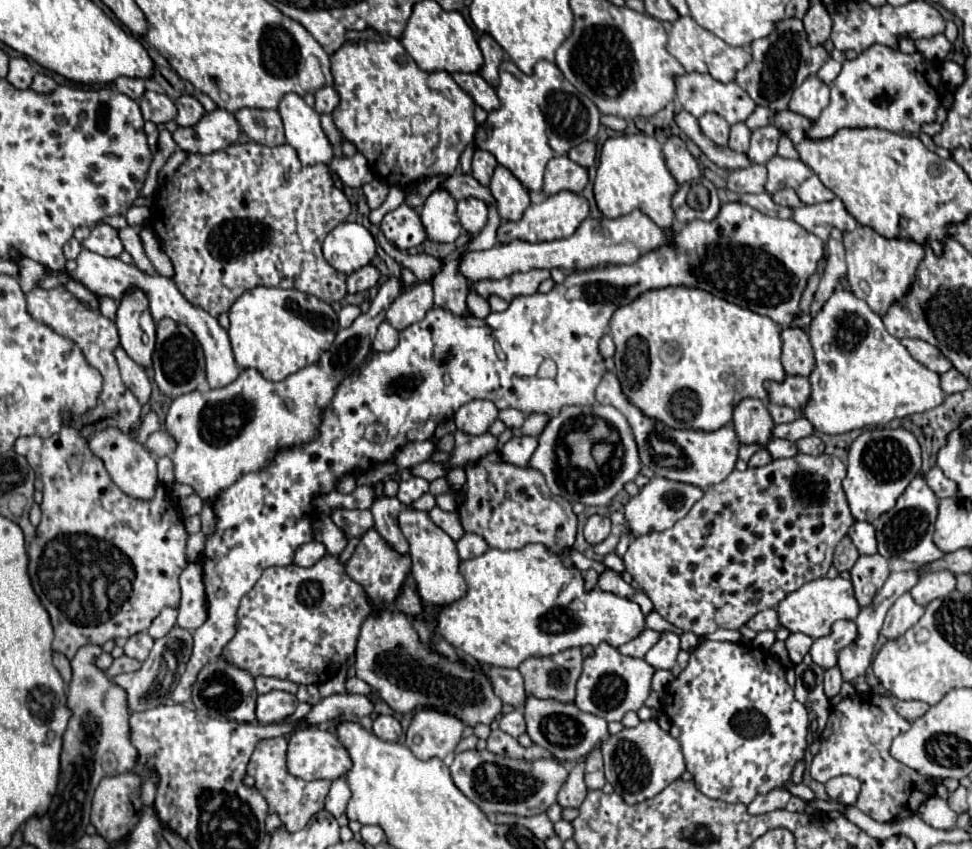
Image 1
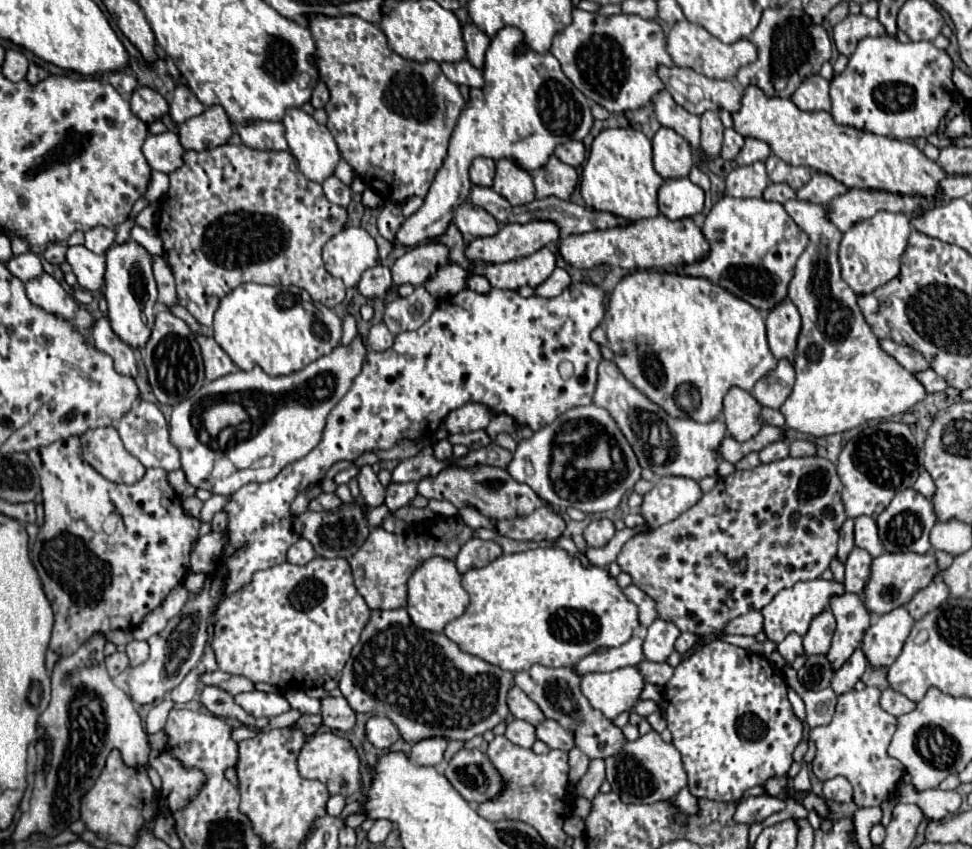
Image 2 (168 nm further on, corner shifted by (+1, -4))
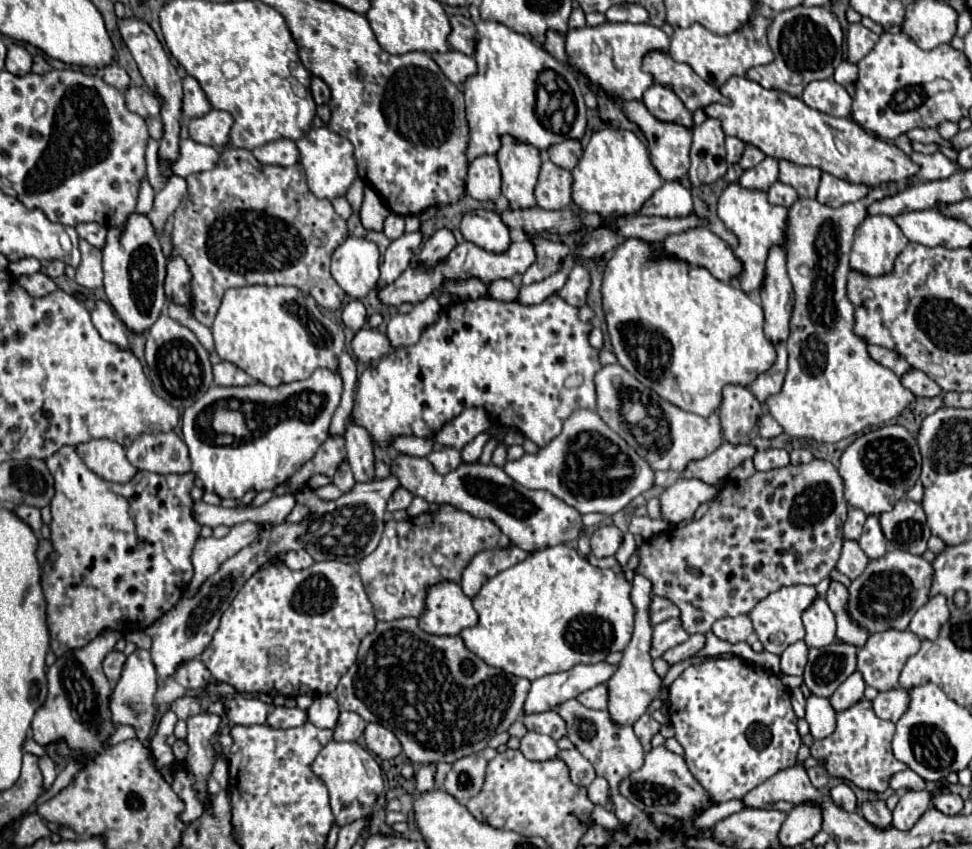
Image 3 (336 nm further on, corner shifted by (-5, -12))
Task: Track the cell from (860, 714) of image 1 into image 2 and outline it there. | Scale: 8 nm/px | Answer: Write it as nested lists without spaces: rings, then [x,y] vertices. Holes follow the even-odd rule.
[[[866,687],[864,691],[852,689],[840,695],[832,723],[814,727],[808,733],[808,739],[816,743],[816,757],[812,761],[814,775],[820,781],[836,775],[846,777],[854,787],[854,803],[858,807],[880,805],[886,797],[896,793],[896,785],[904,775],[904,765],[886,753],[896,729],[896,717],[880,707],[878,697],[878,687]]]

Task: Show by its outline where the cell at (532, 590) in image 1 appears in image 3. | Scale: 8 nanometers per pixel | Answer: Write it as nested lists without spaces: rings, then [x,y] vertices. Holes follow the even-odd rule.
[[[548,547],[540,553],[530,553],[524,561],[498,573],[480,587],[480,593],[472,599],[480,617],[478,625],[462,629],[460,637],[466,649],[476,653],[484,663],[530,681],[568,671],[578,663],[600,663],[608,653],[624,651],[632,637],[636,609],[632,609],[630,589],[632,585],[624,575],[590,565],[574,547]]]

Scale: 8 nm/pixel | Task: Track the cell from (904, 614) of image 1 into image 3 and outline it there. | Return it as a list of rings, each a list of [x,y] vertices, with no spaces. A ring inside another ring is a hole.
[[[888,629],[874,633],[868,643],[858,651],[858,669],[866,685],[888,691],[898,687],[898,675],[908,661],[920,649],[920,639],[910,631]]]

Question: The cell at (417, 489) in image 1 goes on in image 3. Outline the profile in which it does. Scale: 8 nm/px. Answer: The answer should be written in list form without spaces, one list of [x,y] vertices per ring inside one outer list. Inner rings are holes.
[[[400,487],[400,489],[396,489],[394,495],[390,497],[390,501],[388,501],[388,511],[394,513],[394,511],[398,511],[398,509],[408,509],[408,505],[412,503],[412,499],[414,499],[414,495],[408,493],[408,489]]]

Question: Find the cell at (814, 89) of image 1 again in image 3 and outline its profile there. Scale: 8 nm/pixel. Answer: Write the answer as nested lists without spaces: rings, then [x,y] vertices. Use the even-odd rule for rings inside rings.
[[[824,79],[824,81],[812,81],[804,87],[802,101],[826,115],[834,117],[848,117],[850,115],[850,95],[842,93],[846,91],[842,85]]]

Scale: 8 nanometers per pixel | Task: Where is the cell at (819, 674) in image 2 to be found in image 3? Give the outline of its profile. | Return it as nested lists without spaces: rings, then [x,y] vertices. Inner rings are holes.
[[[832,643],[824,649],[810,649],[804,683],[814,695],[832,697],[840,683],[856,669],[856,647]]]

